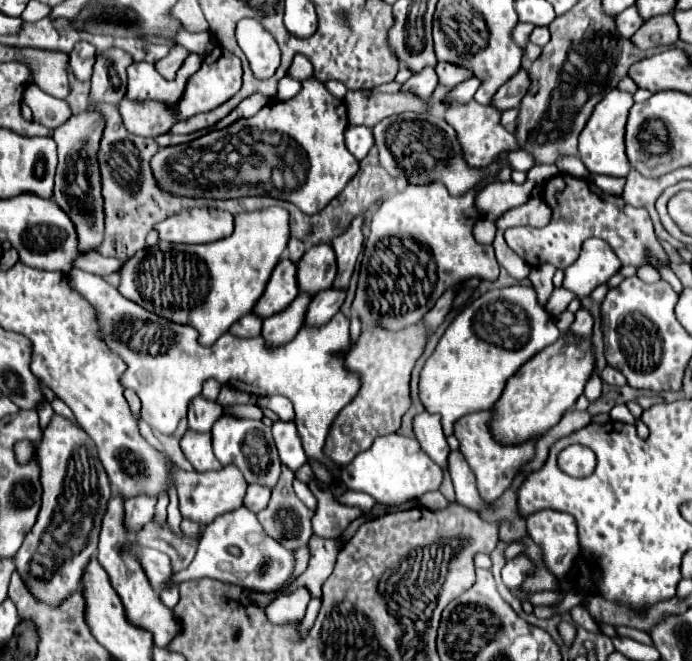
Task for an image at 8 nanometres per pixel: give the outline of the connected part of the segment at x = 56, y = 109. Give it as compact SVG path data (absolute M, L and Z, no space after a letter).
M29 84L23 96L23 102L31 108L33 112L33 120L47 126L49 130L55 130L57 126L61 126L63 122L69 120L69 106L63 100L57 100L49 94L45 94L43 90L39 90L37 86Z

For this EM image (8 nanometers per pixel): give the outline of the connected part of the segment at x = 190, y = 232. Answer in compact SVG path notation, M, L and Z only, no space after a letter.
M193 208L155 226L159 238L177 244L207 244L233 234L233 216L217 208Z

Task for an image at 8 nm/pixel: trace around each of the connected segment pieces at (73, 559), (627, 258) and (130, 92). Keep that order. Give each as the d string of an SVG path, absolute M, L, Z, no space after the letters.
M57 414L43 432L43 440L37 448L37 464L41 468L43 486L41 510L13 560L35 600L59 606L77 592L83 568L97 552L97 538L111 498L111 488L91 438L81 426L65 422L65 418L57 418Z
M561 172L543 184L543 200L553 210L551 222L545 228L519 226L519 228L505 230L507 246L517 256L521 256L525 260L525 264L535 268L535 266L549 262L563 270L565 266L569 266L577 260L583 240L587 240L587 236L595 236L595 238L605 240L623 264L645 266L645 264L649 264L649 256L653 256L661 264L669 266L669 258L667 258L665 250L661 250L661 244L655 236L655 230L653 230L647 210L629 206L621 196L605 194L591 180L573 178L573 176Z
M187 56L183 66L177 70L175 80L169 82L161 78L161 74L157 74L153 64L133 62L129 66L129 82L127 82L125 100L147 102L155 98L155 102L161 102L173 110L183 96L189 76L193 76L195 70L199 70L199 64L201 64L201 56Z

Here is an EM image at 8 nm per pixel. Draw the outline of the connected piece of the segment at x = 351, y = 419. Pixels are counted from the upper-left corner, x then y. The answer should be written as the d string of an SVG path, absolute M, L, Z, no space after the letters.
M413 324L401 332L391 330L363 330L355 346L345 358L345 368L359 376L361 388L357 396L339 412L325 440L325 456L339 464L347 466L361 450L367 450L377 436L387 436L399 430L401 416L409 408L409 378L415 366L415 360L421 356L427 342L425 326Z

